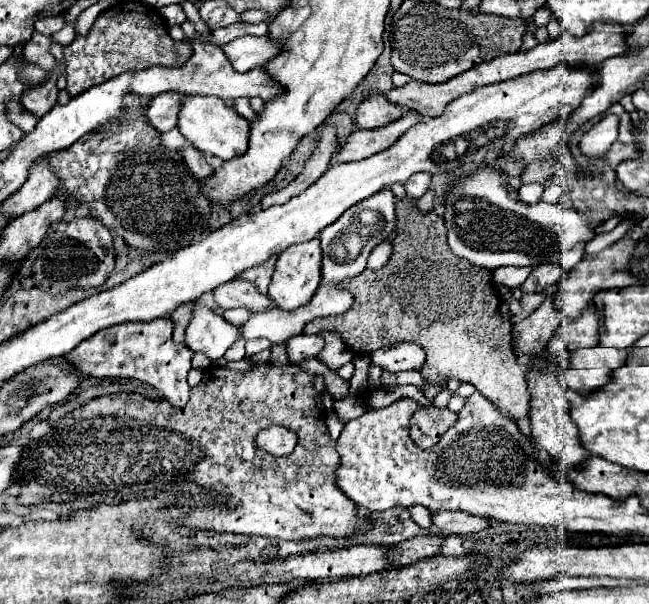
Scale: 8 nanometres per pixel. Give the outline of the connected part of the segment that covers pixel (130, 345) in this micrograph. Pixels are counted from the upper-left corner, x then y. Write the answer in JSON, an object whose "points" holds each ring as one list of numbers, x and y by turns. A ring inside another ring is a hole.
{"points":[[159,318,151,322,131,322,107,328,87,338,79,348,63,358,81,374,95,378,135,378,139,382,151,384,157,392,163,394,173,406,183,408,189,400,187,376,191,370,193,352,190,349,177,348,171,338,173,322,169,318]]}

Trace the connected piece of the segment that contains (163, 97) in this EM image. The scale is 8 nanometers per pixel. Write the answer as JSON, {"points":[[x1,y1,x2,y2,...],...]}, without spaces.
{"points":[[163,92,153,98,153,102,147,110,147,118,155,126,157,132,163,134,175,126,177,114,183,106,183,98,185,96,179,92]]}

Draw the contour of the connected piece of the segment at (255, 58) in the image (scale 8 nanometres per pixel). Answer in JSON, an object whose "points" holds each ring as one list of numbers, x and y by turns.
{"points":[[241,36,231,44,223,46,223,52,231,60,233,68,239,72,249,72,253,68,263,68,269,60,273,60,283,46,269,36]]}

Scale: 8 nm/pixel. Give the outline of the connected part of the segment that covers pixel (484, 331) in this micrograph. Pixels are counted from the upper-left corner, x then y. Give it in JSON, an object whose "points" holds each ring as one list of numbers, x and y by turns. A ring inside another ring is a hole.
{"points":[[403,196,397,198,397,236,393,244,393,254,387,264,379,270,363,270,359,276,345,280,341,286,351,292,353,304,345,314,328,316,312,320,305,326,305,334,319,334,321,330,335,330,341,334,343,342,355,354,373,354,375,350,393,344,393,342,415,342,427,352,427,362,421,370,427,380,425,396,433,398,439,394,435,388,437,380,457,378,459,382,473,384,487,400,491,400,501,412,519,420,529,416,529,392,527,392,527,370,517,362,511,342,511,322,505,320,499,312,501,298,493,290,493,272,489,268,473,266,467,260,461,260,447,246,447,230,443,218,437,212,421,212,417,200]]}

